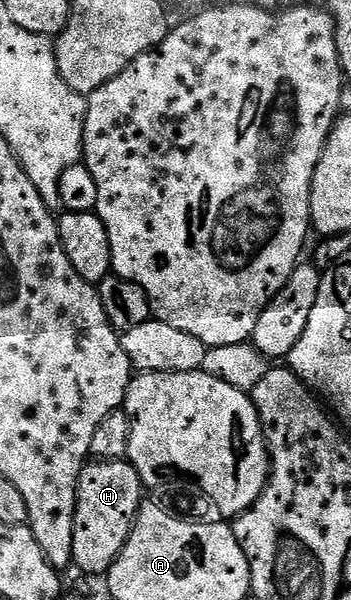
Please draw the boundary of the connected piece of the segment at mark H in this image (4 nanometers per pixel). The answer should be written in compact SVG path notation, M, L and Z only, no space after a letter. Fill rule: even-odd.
M91 460L79 477L73 524L73 562L87 574L106 575L125 548L145 501L137 468L127 460Z

